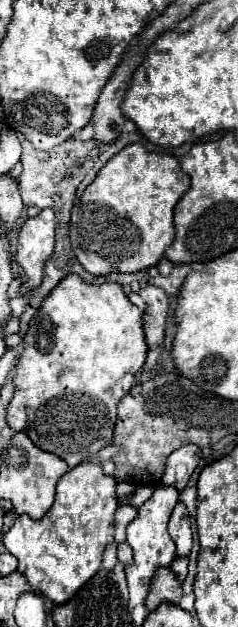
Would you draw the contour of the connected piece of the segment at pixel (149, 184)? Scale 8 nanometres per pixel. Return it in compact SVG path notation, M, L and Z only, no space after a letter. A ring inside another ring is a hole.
M130 144L114 154L72 208L70 244L78 262L94 276L138 272L156 266L174 240L172 210L188 190L190 176L174 156Z

